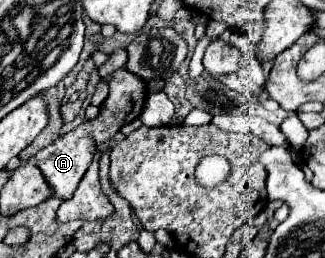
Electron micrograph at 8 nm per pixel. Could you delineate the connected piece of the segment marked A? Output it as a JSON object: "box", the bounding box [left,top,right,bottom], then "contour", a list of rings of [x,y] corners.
{"box":[35,70,147,200],"contour":[[[117,70],[109,76],[107,82],[109,82],[111,92],[109,92],[109,100],[105,100],[103,106],[99,108],[99,116],[95,120],[87,120],[81,126],[77,126],[75,130],[59,136],[53,144],[49,144],[47,148],[43,148],[35,154],[35,164],[39,166],[45,180],[51,184],[51,188],[55,190],[55,196],[59,196],[63,200],[71,198],[71,194],[75,192],[79,180],[83,178],[83,174],[87,172],[87,168],[93,160],[95,150],[99,150],[101,144],[109,142],[121,130],[121,126],[139,118],[139,114],[143,112],[145,98],[147,98],[143,78],[139,78],[127,70]]]}

